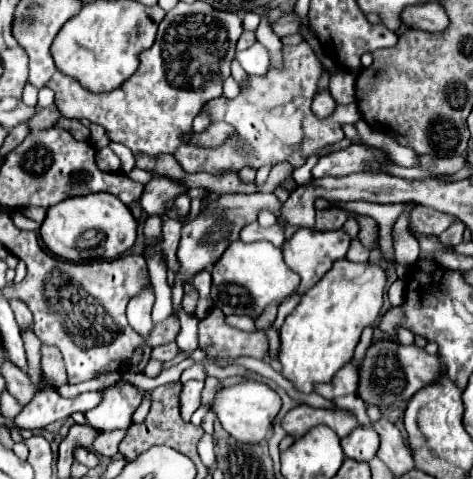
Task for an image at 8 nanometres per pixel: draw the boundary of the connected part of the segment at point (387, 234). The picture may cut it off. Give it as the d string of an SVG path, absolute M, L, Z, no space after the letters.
M331 201L335 207L349 210L361 215L368 215L376 220L379 225L379 249L383 255L392 258L393 243L392 229L398 217L407 206L406 203L377 204L368 201Z

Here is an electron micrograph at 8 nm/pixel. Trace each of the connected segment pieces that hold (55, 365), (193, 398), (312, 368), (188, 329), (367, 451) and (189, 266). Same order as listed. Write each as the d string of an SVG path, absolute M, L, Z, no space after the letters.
M42 347L42 371L56 389L66 383L66 369L58 347Z
M188 381L184 383L184 389L180 393L180 413L184 421L190 421L192 413L200 407L200 393L204 389L204 381Z
M340 259L318 285L304 293L300 305L280 327L282 377L288 379L296 391L312 393L316 383L330 383L334 375L352 361L362 329L376 321L380 313L384 285L386 275L380 265Z
M180 305L176 311L176 317L182 323L182 329L176 337L176 345L178 345L178 355L171 361L163 364L163 369L169 368L181 362L184 357L188 357L192 351L198 349L198 319L192 313L186 313L184 307Z
M356 427L348 437L342 439L344 455L356 461L370 461L378 451L380 439L372 427Z
M224 193L214 205L210 205L206 211L202 211L196 221L188 221L182 229L182 239L178 247L178 263L180 269L176 271L176 281L172 287L172 303L174 307L180 305L184 283L194 279L194 273L200 273L202 269L212 269L212 265L218 263L222 253L228 249L230 243L238 239L238 233L244 225L252 223L260 209L270 209L274 215L278 215L282 203L276 199L274 193L252 193L252 195L240 195L240 193Z

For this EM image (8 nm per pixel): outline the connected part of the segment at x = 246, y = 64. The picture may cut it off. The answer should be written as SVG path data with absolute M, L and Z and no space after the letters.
M254 43L252 47L248 47L244 51L238 51L236 53L236 59L240 61L242 69L248 75L266 75L268 69L270 69L268 51L260 43Z

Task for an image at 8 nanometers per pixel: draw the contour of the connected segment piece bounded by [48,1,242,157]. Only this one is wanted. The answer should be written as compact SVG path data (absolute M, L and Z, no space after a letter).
M202 1L196 3L178 3L172 11L166 13L164 21L158 27L156 41L150 49L140 53L140 67L136 73L126 79L118 89L108 93L92 93L86 87L78 85L72 77L66 77L64 73L56 71L56 75L48 81L48 87L56 93L56 105L62 111L64 117L70 119L88 119L90 123L98 123L106 129L110 141L126 145L134 155L174 155L180 145L194 145L194 147L206 147L216 149L234 135L234 127L225 122L212 123L202 133L192 131L192 121L198 115L198 111L212 99L222 95L222 83L226 77L230 77L230 63L236 53L236 41L242 33L242 21L236 13L230 11L218 11Z

